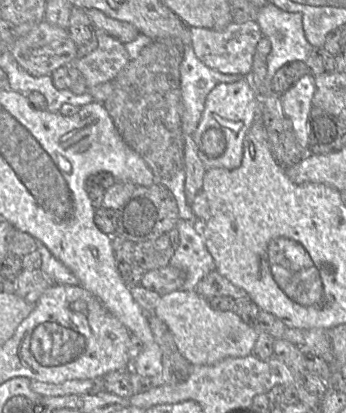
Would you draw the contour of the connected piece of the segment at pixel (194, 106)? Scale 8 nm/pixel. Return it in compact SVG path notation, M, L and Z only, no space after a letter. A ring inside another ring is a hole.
M184 46L185 54L180 65L181 93L183 101L182 133L185 148L185 135L193 135L202 118L206 98L212 89L221 83L234 83L243 78L240 75L223 74L207 67L196 56L192 46Z

